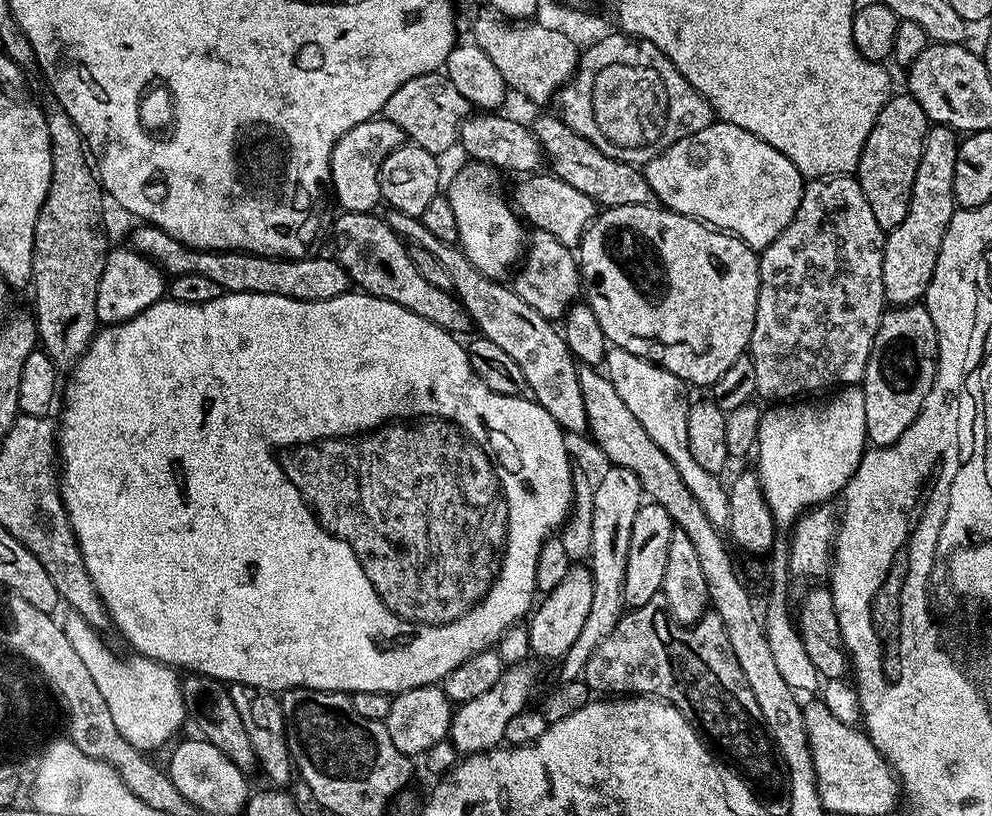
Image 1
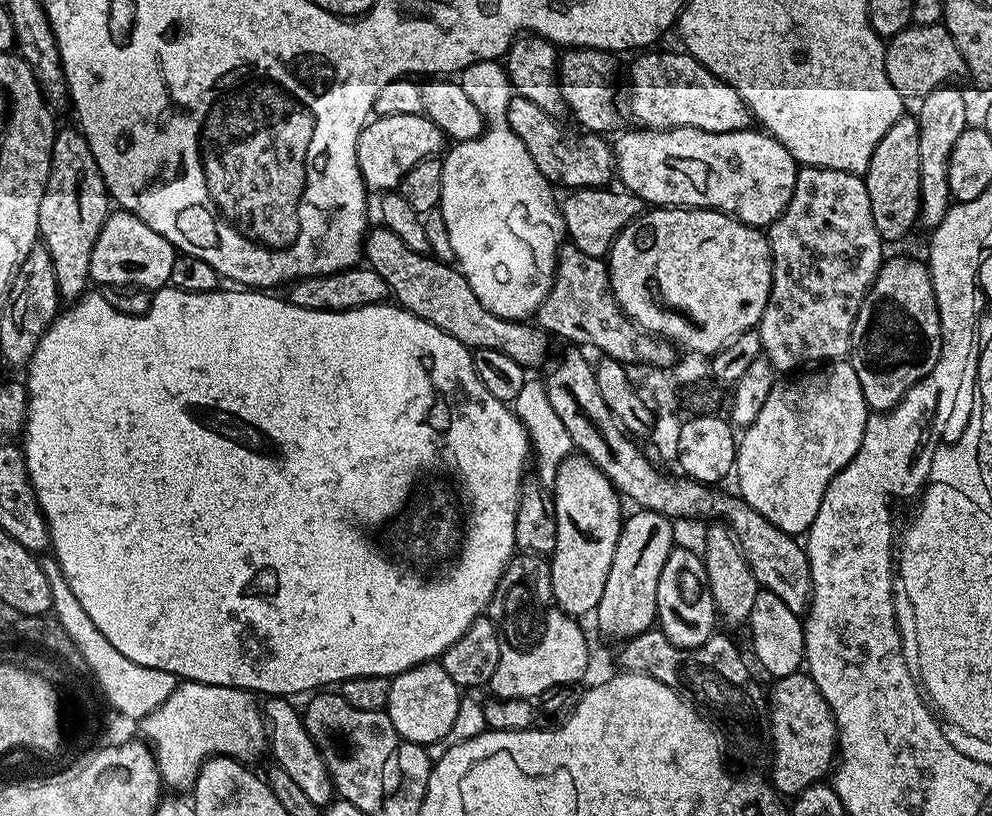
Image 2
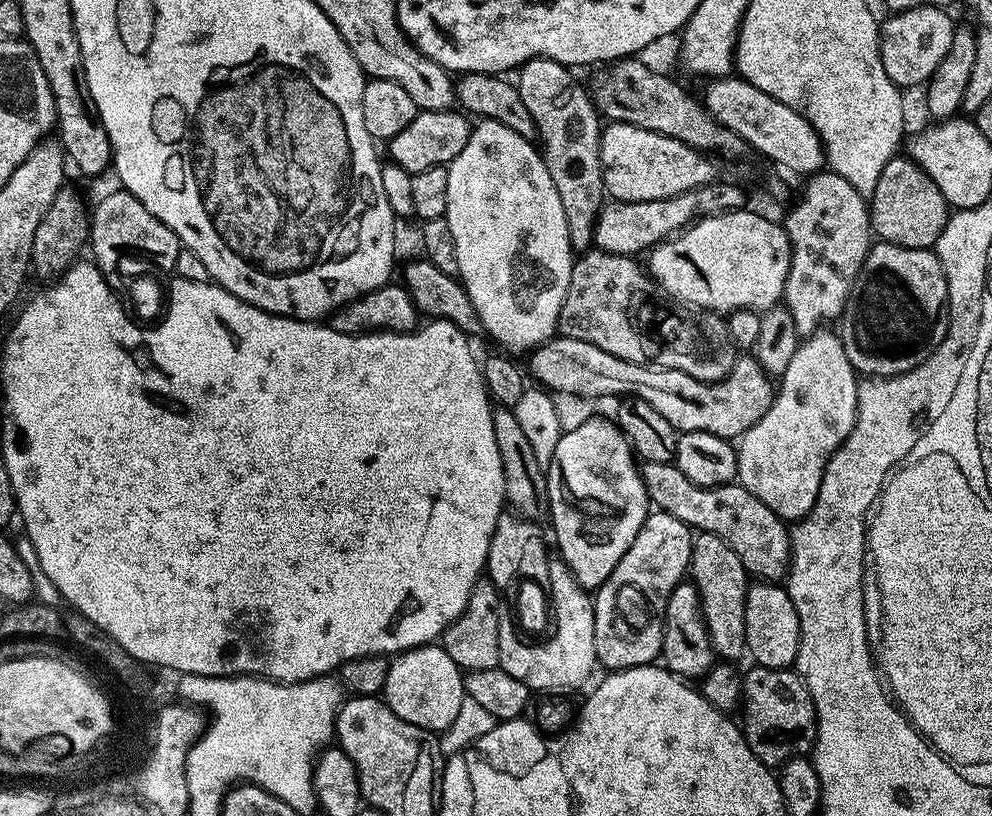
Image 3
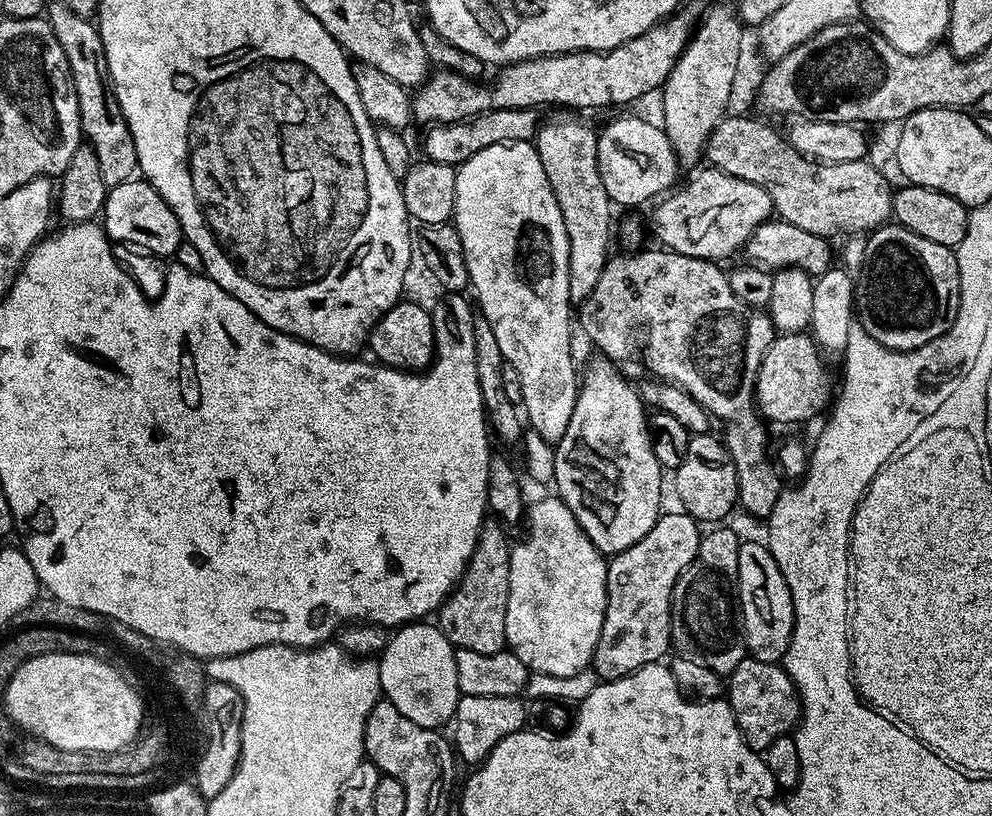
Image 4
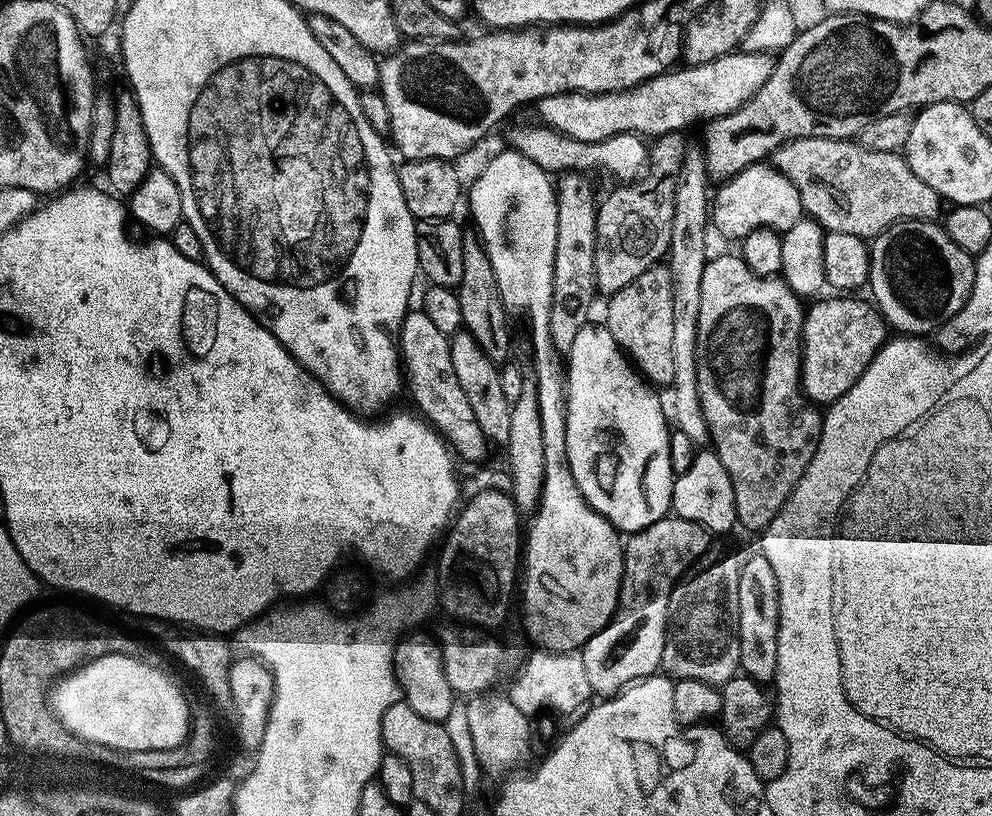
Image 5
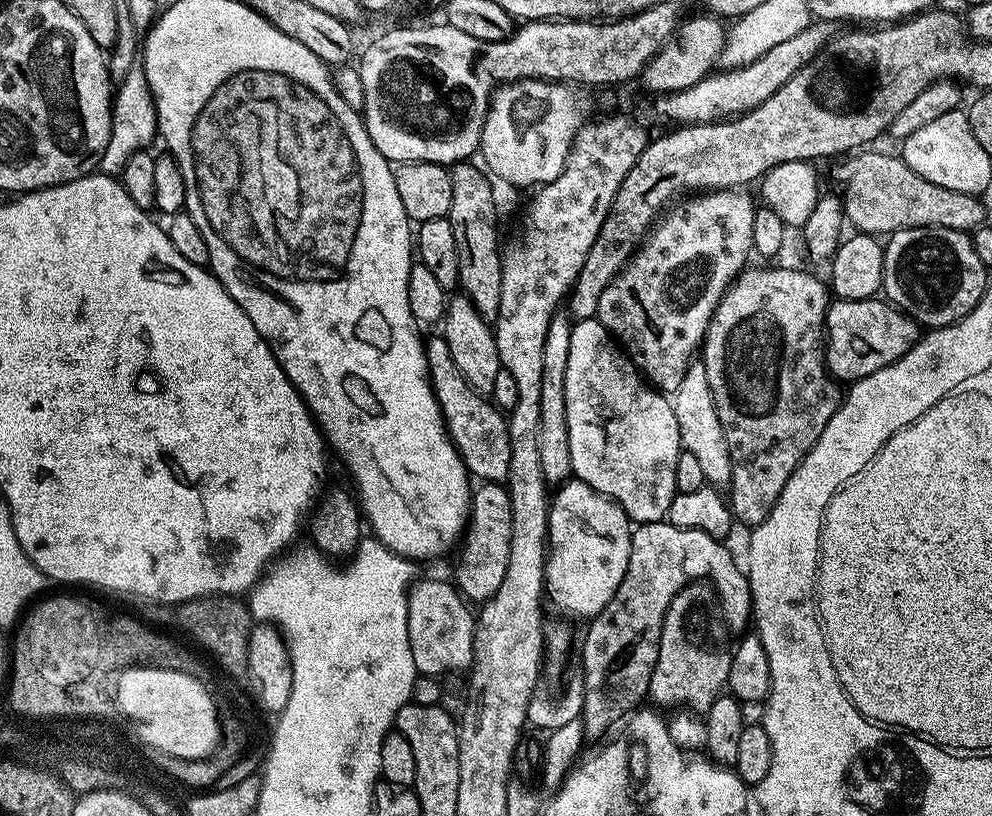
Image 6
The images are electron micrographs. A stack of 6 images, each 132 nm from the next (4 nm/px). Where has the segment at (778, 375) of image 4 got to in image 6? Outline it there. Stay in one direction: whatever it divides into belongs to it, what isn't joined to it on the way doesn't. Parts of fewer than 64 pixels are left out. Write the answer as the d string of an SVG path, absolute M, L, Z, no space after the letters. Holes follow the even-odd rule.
M833 299L826 317L826 367L837 381L861 380L902 359L921 335L921 325L883 299Z

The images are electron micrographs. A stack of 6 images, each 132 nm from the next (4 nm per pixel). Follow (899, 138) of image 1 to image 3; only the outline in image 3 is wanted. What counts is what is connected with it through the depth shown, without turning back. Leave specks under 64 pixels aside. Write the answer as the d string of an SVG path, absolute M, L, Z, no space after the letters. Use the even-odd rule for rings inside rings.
M897 154L890 162L886 162L886 170L882 170L878 177L878 186L874 186L870 215L873 233L883 243L935 249L948 221L950 205L942 190L934 186L930 174L923 172L907 155Z

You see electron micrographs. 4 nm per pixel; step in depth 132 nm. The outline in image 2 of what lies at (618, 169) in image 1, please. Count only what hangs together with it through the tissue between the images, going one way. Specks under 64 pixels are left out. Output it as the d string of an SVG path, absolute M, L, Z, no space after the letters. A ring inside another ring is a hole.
M513 95L508 107L508 125L518 138L522 138L522 146L530 150L534 158L534 166L542 170L549 184L559 186L565 184L565 189L575 190L577 188L603 188L609 183L608 179L614 176L614 152L603 135L580 134L584 136L564 136L560 129L559 119L546 110L534 106L526 98Z

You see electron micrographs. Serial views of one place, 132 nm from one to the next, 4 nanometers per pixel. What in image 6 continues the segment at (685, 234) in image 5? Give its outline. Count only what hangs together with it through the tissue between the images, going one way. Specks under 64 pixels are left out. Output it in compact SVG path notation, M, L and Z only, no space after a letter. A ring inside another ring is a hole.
M703 362L688 365L686 374L671 397L674 418L678 418L678 434L683 451L694 454L705 481L717 490L724 490L732 483L732 463L730 462L730 446L726 442L726 434L722 430L722 422L718 418L718 410L714 406L714 394L710 390L710 378L706 378L706 366Z

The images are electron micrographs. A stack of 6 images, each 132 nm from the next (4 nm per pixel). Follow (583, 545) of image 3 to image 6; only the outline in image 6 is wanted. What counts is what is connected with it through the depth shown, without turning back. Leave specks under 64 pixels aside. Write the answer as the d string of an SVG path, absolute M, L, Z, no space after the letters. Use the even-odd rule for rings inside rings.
M593 318L590 320L578 320L572 325L570 334L570 358L566 361L566 422L570 434L570 458L572 459L572 471L575 479L586 482L594 491L608 496L612 501L620 505L620 509L628 516L629 521L636 524L659 524L667 517L670 510L670 502L675 498L676 483L674 482L674 470L682 451L680 435L678 434L678 418L674 418L672 401L665 393L655 389L647 383L639 368L628 359L623 347L614 339L611 332Z

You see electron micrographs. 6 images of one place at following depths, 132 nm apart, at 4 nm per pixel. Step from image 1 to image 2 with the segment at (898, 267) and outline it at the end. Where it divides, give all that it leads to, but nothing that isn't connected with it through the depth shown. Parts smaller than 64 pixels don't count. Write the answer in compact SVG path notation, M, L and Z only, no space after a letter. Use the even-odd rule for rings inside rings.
M941 86L928 92L919 101L920 112L915 113L918 130L918 166L920 167L920 219L928 230L937 228L942 218L948 213L950 201L953 199L948 177L950 154L954 150L954 142L969 127L968 104L964 96L953 86Z

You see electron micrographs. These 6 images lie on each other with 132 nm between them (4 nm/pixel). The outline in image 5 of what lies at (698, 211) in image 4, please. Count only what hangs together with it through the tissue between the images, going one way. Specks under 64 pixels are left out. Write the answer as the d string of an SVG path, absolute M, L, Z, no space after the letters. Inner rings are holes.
M765 163L752 164L737 176L729 176L710 200L710 224L726 239L735 241L759 228L773 228L783 234L802 218L798 190L775 167Z

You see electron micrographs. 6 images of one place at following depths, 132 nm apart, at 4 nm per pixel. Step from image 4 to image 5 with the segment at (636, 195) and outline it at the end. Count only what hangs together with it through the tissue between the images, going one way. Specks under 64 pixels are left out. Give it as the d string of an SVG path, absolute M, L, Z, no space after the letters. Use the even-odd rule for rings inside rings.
M539 122L531 123L525 128L513 130L511 147L515 151L521 152L526 158L533 160L539 168L549 174L560 174L565 170L593 168L596 172L605 172L606 175L613 176L616 182L631 182L645 171L650 148L641 137L633 133L623 132L609 140L603 140L597 144L587 144L578 142L574 138L566 138L561 132L545 128Z

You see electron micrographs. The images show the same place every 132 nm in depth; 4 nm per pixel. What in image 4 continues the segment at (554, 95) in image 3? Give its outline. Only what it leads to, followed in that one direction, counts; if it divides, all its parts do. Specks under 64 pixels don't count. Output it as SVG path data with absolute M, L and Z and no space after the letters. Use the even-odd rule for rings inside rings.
M552 120L537 127L534 141L538 158L542 158L542 170L546 170L546 182L554 190L558 210L562 210L562 222L566 222L566 238L570 242L568 298L576 306L594 290L610 255L608 239L614 236L614 205L606 194L606 186L602 186L597 135L595 127L592 129L580 120Z

